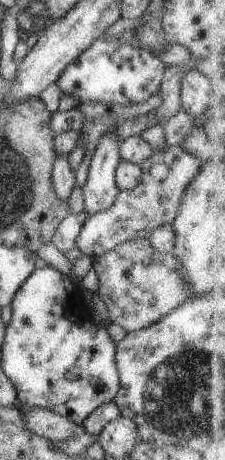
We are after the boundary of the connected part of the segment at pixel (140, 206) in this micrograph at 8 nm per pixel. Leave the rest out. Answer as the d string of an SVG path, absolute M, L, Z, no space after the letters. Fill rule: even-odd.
M167 146L164 151L152 151L151 155L140 163L142 167L142 180L133 189L119 191L115 203L95 215L90 216L82 226L76 237L76 245L83 255L91 258L99 257L119 243L135 239L149 239L152 231L163 224L173 223L179 213L179 206L183 193L195 175L199 173L202 161L197 157L183 151L179 146ZM165 163L169 173L163 180L153 178L149 173L152 165Z

